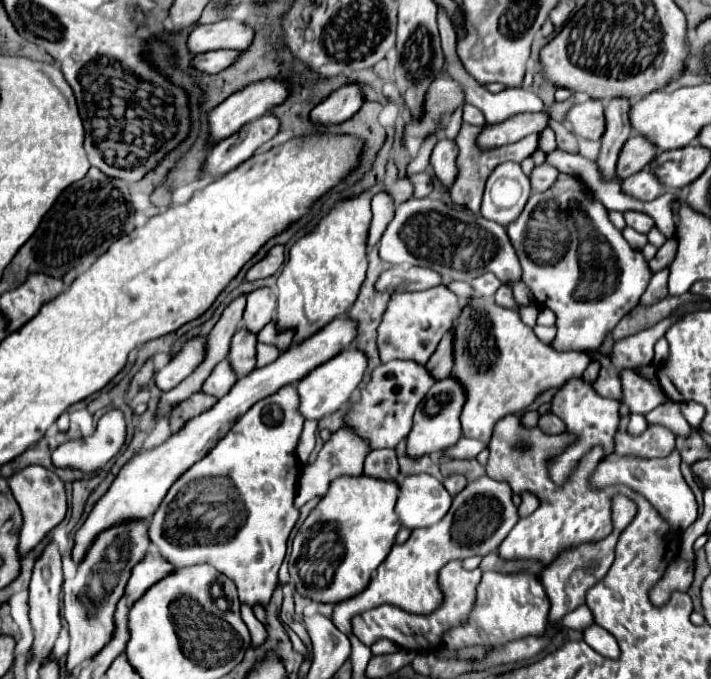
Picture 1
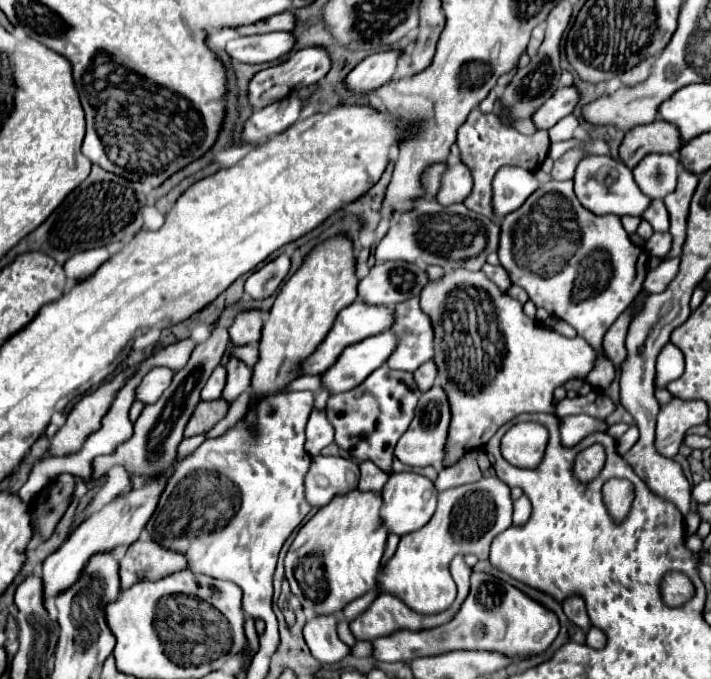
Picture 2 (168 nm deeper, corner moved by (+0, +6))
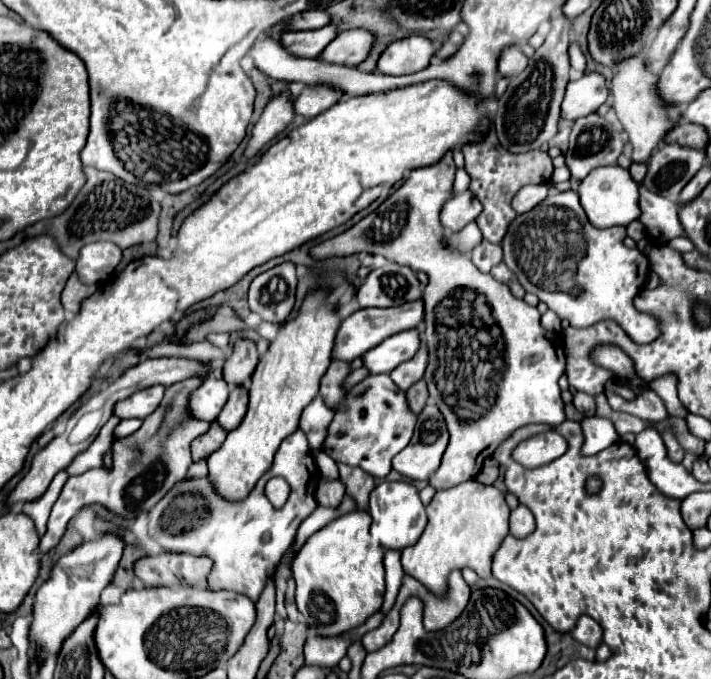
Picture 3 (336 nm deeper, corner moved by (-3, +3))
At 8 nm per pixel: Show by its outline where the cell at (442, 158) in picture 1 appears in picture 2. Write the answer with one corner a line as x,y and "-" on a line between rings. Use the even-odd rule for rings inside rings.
446,162
446,170
442,174
442,184
436,194
436,200
444,206
462,202
470,194
470,190
472,190
472,176
470,176
470,170
466,170
466,164

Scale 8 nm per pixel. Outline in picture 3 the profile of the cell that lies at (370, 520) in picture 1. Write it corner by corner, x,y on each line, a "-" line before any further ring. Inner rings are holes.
351,511
335,521
331,521
321,531
313,533
311,539
303,545
303,549
297,553
291,569
293,579
297,583
295,601
301,615
307,619
309,635
311,637
337,637
343,635
357,625
363,625
373,613
377,613
383,605
383,593
385,593
385,571
383,571
383,555
381,545
375,545
369,537
369,525
371,517
365,511

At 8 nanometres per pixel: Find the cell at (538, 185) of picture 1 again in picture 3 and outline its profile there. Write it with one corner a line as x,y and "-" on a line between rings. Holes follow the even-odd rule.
589,113
585,117
579,117
577,121
573,121
573,131
571,131
571,137
569,137
569,149
567,149
567,155
565,155
571,177
581,181
595,167
617,165
617,159
623,153
623,147
625,147
625,143
621,139
621,131
611,121
611,117
601,117
599,113

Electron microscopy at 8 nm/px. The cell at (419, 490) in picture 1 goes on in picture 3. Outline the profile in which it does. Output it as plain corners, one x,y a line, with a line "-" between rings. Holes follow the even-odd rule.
383,481
371,491
369,499
369,513
373,517
371,523
371,537
375,543
379,543
383,549
395,549
401,551
409,545
415,545
427,525
425,507
419,501
419,491
405,481

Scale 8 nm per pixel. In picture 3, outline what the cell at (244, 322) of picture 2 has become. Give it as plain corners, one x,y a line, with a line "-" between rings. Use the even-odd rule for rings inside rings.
247,339
235,341
235,349
231,357
223,365
223,379
227,381
229,387
237,385
249,385
249,379
253,375
253,369
257,367
259,355
257,355
257,345

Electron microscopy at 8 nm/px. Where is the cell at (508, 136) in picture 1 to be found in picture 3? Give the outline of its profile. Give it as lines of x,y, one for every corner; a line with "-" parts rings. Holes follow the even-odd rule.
585,73
583,77
569,81
567,93
561,105
561,117
577,119
597,111
607,99
611,91
607,79
601,73

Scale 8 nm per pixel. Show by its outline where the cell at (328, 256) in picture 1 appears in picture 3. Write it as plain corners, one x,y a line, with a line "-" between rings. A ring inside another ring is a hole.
325,291
309,293
297,319
287,321
279,329
277,339
259,359
247,387
249,409
245,419
227,435
221,449
207,457
207,479
219,497
225,501
243,501
261,475
271,467
273,455
281,441
299,429
299,415
317,397
319,381
331,363
331,349
337,329
337,311
333,305
327,305

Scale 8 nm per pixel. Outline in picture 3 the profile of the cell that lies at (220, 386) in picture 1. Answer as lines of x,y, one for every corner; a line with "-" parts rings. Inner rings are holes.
209,375
191,395
189,395
189,411
191,417
213,423
221,413
225,401
229,397
229,387
223,379
215,379

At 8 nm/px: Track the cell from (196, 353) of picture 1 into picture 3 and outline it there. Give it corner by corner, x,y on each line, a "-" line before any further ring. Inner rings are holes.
153,385
153,387
141,389
141,391
133,393
131,397
117,401
117,405
113,407
113,415
117,415
119,419
131,419
131,417
145,419
159,407
163,391
165,391
163,385

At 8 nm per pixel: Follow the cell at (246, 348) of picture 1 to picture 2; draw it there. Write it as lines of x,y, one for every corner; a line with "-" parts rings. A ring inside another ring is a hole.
228,356
226,370
228,370
228,378
226,378
226,390
222,392
222,396
228,402
232,402
236,396
240,396
250,386
252,368
248,364
244,364
242,360
238,360
234,356

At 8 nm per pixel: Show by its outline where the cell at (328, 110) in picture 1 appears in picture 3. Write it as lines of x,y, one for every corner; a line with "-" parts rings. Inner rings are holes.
409,35
391,43
379,57
379,71
385,75
409,75
425,69
435,55
431,39
421,35

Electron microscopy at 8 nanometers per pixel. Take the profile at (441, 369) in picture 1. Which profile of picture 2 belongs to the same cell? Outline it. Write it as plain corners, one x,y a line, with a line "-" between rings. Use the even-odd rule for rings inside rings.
434,360
430,362
424,362
416,372
414,372
414,380
418,384
418,388
422,392
430,390
434,386
434,380
436,380
436,374
438,374
438,368
434,366

